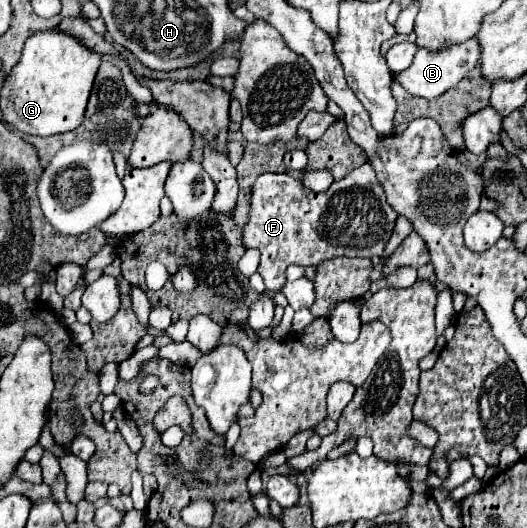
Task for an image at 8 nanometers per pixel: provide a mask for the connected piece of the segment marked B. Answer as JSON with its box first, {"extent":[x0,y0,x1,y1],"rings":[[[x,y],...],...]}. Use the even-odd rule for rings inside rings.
{"extent":[396,38,480,98],"rings":[[[470,38],[468,42],[462,44],[454,44],[442,52],[428,52],[428,50],[418,50],[414,56],[412,66],[408,66],[408,70],[400,72],[396,76],[396,80],[402,84],[404,90],[408,90],[412,96],[420,96],[420,98],[436,98],[440,94],[444,94],[448,88],[456,86],[480,60],[480,46],[476,38]]]}

